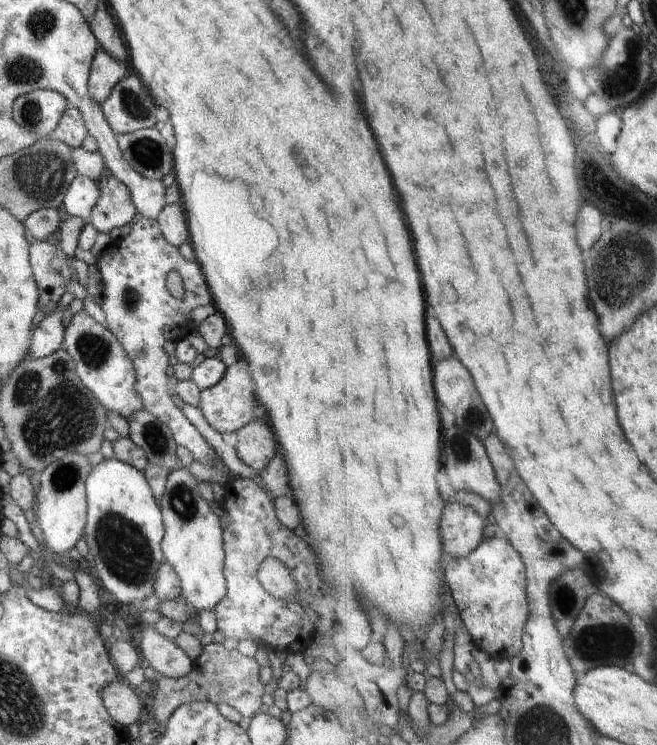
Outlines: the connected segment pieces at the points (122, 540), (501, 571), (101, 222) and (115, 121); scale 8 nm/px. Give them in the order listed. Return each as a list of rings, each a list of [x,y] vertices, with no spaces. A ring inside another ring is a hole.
[[[104,459],[92,472],[85,483],[87,516],[83,538],[88,544],[90,558],[95,570],[96,581],[104,586],[118,603],[131,604],[136,600],[144,600],[154,594],[154,576],[162,566],[162,538],[164,538],[164,522],[159,504],[156,502],[148,482],[140,470],[136,470],[117,459]]]
[[[490,538],[484,540],[476,552],[468,558],[458,558],[444,564],[447,568],[446,579],[458,608],[460,608],[466,628],[472,633],[473,643],[485,651],[495,661],[514,660],[524,650],[524,630],[531,619],[530,599],[528,596],[528,576],[526,564],[520,552],[508,538]]]
[[[109,172],[100,176],[98,188],[100,188],[100,198],[89,217],[94,229],[109,234],[114,228],[132,223],[137,211],[128,188]]]
[[[136,74],[122,78],[100,104],[114,135],[155,128],[157,108],[151,93]]]

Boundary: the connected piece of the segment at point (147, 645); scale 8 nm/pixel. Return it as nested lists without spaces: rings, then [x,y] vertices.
[[[152,625],[140,629],[135,641],[142,650],[143,660],[156,673],[178,679],[192,672],[192,660],[173,641],[158,634]]]

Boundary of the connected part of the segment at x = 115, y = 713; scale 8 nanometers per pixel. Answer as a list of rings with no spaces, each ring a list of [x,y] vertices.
[[[124,679],[112,682],[102,692],[102,704],[113,720],[121,726],[128,727],[139,720],[142,712],[135,688]]]

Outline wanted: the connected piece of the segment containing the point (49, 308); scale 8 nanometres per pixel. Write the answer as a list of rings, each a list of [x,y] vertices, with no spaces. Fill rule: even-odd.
[[[46,241],[32,242],[28,256],[38,286],[38,308],[48,316],[58,308],[68,282],[75,279],[74,270],[61,248]]]

